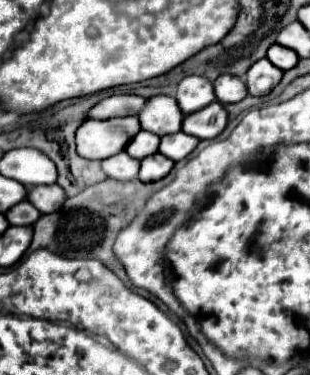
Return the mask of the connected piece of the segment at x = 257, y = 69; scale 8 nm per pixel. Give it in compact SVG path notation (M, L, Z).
M260 59L246 73L246 87L250 95L268 95L282 79L282 69L276 69L268 59Z

